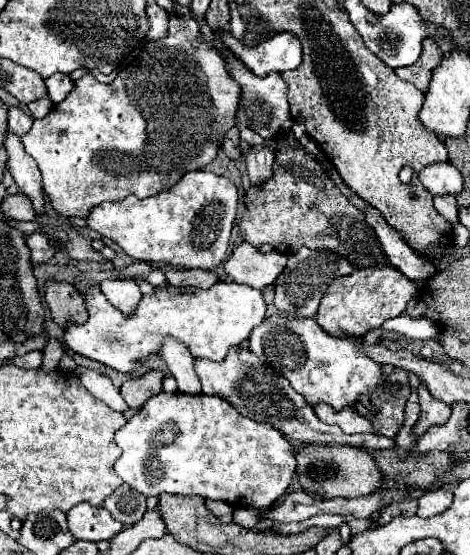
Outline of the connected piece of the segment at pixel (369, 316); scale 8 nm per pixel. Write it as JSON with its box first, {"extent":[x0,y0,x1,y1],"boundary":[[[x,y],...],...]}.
{"extent":[316,266,416,338],"boundary":[[[376,266],[354,270],[352,274],[338,278],[330,284],[320,300],[316,322],[336,338],[360,336],[372,328],[378,328],[384,320],[396,318],[406,310],[408,300],[416,294],[416,286],[400,270],[392,266]]]}

